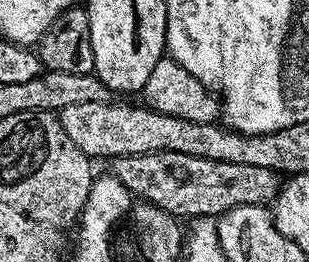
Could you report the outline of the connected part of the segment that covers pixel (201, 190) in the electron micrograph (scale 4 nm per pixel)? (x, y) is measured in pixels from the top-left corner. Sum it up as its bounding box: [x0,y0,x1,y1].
[112,152,284,218]

